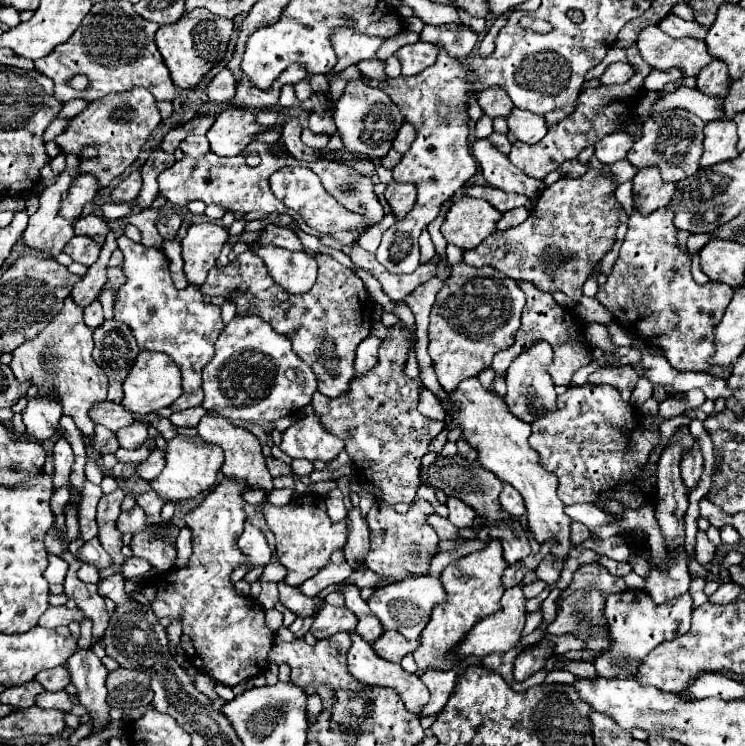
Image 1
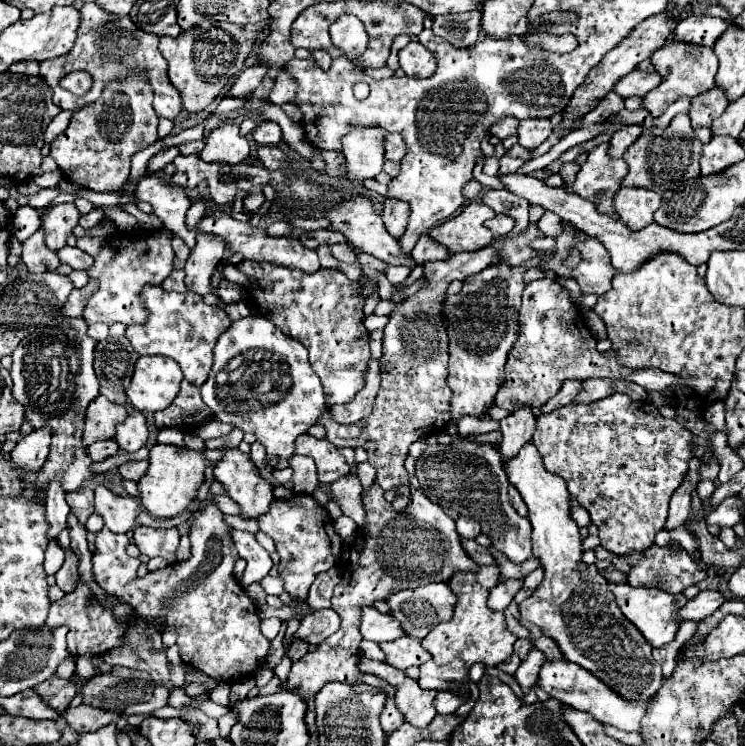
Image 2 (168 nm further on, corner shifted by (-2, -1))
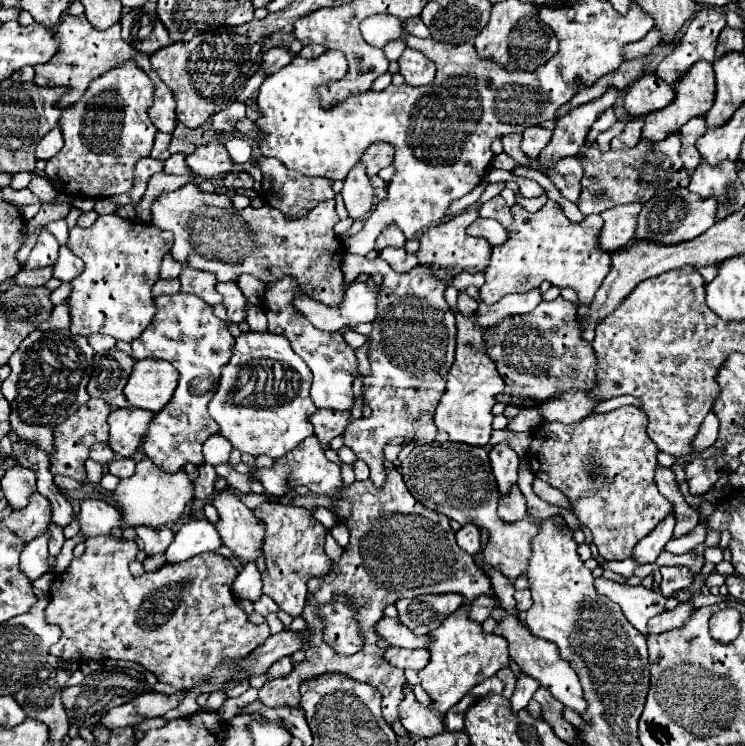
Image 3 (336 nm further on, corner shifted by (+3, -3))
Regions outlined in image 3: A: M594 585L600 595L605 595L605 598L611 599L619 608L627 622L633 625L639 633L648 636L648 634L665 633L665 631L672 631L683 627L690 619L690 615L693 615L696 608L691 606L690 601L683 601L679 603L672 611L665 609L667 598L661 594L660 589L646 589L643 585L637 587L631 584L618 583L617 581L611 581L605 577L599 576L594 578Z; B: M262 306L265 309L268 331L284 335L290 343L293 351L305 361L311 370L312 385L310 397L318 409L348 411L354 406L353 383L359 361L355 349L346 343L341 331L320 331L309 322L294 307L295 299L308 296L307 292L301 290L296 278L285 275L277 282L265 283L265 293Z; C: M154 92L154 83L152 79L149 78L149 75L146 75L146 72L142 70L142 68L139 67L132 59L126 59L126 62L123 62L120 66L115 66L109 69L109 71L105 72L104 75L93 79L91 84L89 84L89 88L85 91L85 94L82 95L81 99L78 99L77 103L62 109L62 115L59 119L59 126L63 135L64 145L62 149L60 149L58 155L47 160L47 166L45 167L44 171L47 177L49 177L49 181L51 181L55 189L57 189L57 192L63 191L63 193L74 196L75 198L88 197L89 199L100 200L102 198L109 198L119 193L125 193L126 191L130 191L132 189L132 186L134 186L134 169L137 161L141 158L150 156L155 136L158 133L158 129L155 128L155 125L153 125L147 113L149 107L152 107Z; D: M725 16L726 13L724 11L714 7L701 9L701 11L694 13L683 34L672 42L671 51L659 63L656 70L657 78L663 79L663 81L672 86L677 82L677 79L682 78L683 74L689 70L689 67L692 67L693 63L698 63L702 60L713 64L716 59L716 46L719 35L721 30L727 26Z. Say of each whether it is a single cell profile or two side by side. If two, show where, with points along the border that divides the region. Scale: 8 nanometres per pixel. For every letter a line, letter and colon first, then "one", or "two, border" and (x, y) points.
A: two, border (665, 609), (647, 622), (648, 633)
B: one
C: one
D: one

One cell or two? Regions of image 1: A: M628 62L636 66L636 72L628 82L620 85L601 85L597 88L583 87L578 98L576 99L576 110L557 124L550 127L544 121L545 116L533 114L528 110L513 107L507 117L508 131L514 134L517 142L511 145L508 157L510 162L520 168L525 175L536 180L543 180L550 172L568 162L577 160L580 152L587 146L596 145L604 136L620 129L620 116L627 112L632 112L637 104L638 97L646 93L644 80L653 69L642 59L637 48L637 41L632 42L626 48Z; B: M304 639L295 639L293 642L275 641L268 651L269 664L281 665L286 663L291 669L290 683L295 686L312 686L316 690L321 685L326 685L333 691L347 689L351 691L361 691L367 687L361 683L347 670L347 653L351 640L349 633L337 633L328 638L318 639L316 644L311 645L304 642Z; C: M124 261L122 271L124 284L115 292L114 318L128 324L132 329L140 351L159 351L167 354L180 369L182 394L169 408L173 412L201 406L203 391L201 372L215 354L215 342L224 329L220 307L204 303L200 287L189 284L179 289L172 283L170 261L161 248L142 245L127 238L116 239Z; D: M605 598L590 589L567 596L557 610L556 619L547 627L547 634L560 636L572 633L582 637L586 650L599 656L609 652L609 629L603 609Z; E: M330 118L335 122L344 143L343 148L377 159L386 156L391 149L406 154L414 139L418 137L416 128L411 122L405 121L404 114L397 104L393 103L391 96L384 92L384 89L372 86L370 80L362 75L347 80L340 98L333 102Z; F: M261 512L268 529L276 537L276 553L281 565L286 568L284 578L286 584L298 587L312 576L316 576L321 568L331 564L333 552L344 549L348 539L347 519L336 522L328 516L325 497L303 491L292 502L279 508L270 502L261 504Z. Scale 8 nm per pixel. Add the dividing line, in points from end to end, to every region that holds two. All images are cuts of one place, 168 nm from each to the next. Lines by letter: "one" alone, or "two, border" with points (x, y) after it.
A: two, border (548, 127), (546, 132), (535, 143), (518, 140)
B: one
C: one
D: one
E: two, border (405, 121), (393, 138), (392, 148)
F: one

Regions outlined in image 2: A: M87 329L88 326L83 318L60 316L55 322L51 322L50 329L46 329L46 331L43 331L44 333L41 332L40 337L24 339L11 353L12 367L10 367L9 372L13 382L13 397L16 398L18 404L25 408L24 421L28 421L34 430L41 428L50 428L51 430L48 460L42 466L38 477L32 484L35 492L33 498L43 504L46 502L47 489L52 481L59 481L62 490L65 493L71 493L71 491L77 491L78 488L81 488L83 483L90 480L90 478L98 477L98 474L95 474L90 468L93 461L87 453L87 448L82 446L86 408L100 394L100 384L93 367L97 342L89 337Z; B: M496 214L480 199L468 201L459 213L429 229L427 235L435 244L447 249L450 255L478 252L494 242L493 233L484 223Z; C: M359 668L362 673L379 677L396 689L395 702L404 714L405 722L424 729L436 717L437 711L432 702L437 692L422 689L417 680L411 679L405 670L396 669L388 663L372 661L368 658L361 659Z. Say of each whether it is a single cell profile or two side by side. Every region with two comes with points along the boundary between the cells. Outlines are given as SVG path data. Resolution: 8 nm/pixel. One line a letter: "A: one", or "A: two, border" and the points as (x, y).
A: one
B: one
C: one

